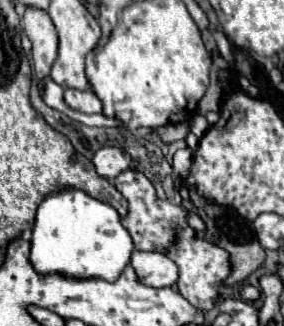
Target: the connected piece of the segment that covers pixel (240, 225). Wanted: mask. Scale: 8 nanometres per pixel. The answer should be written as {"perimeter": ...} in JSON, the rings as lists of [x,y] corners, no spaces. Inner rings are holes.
{"perimeter":[[[191,187],[189,189],[191,193],[191,201],[193,205],[197,207],[197,213],[199,217],[203,219],[205,223],[205,233],[199,233],[199,237],[203,237],[205,241],[211,241],[213,245],[219,245],[221,249],[227,249],[227,253],[231,253],[231,277],[227,277],[225,285],[235,285],[237,281],[243,281],[249,277],[249,273],[253,273],[255,269],[259,269],[265,261],[263,257],[263,247],[261,243],[257,241],[257,235],[255,235],[255,229],[253,229],[253,223],[243,219],[241,215],[237,215],[233,209],[229,207],[217,207],[217,205],[209,205],[203,197],[199,197],[195,193],[195,189]]]}

